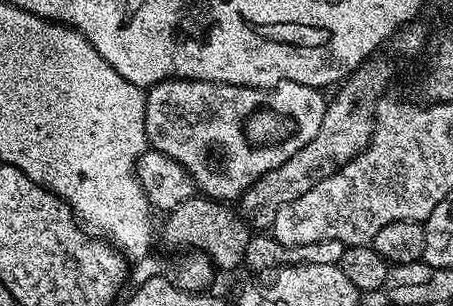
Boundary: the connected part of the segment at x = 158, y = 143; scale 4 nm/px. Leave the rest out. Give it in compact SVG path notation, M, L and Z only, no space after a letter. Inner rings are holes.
M167 79L163 83L157 83L146 92L147 104L145 105L145 133L148 144L154 150L173 157L173 161L181 164L193 177L196 188L206 198L220 201L235 201L249 185L256 183L269 169L277 169L297 149L305 149L313 137L317 137L317 129L321 129L321 121L327 112L328 100L323 99L324 92L314 87L306 87L300 83L281 83L281 93L273 87L273 95L266 93L255 93L255 87L242 87L241 85L229 85L228 83L199 83L196 79ZM257 103L271 103L281 111L291 111L291 115L297 119L295 123L287 125L287 131L283 127L241 137L239 121L243 115L247 115Z

